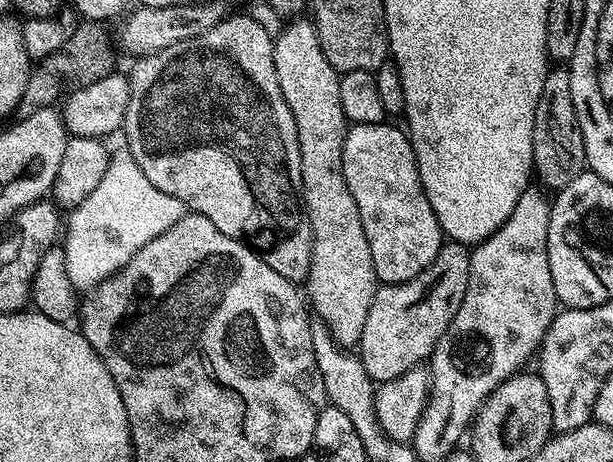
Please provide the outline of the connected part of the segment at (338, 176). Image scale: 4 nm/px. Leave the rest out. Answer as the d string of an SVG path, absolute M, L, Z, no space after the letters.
M303 18L292 19L295 21L285 25L280 30L279 36L277 32L274 42L277 82L281 86L281 94L297 126L303 201L313 230L313 258L311 273L305 281L308 292L306 295L309 297L310 307L327 325L335 340L344 348L351 350L358 345L361 330L365 330L365 318L369 318L369 306L373 306L373 294L377 287L373 270L373 254L369 254L369 242L365 242L365 226L361 226L361 214L357 214L357 202L353 202L353 194L349 194L349 186L345 186L343 147L349 122L341 110L340 73L336 72L329 58L325 58L314 23L310 19L299 19Z

